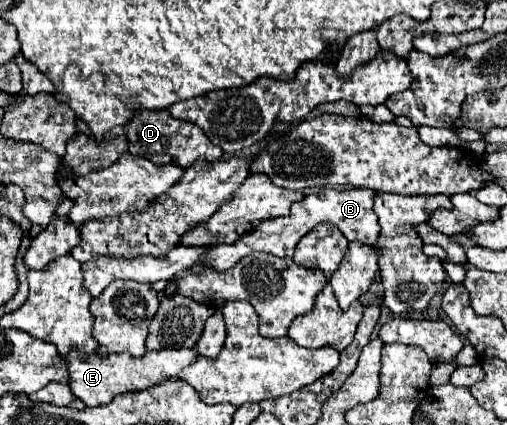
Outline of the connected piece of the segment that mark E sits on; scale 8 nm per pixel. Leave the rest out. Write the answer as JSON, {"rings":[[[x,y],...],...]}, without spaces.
{"rings":[[[70,349],[64,357],[68,367],[68,385],[76,399],[84,401],[86,407],[98,407],[102,403],[110,403],[114,395],[134,391],[134,389],[148,389],[158,383],[164,383],[176,377],[184,367],[194,363],[198,353],[194,349],[162,349],[162,351],[146,351],[144,357],[134,357],[128,353],[122,355],[108,355],[100,357],[96,353],[82,353],[80,349]]]}

